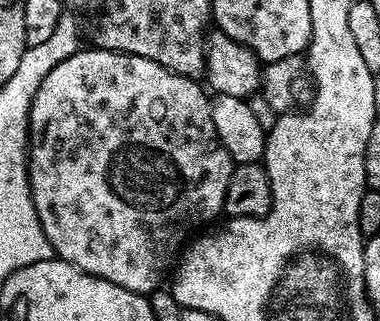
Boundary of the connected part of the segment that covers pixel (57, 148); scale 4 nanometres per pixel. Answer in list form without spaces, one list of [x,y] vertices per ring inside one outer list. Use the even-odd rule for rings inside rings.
[[[78,49],[74,55],[67,57],[67,61],[59,61],[59,65],[55,65],[55,69],[51,69],[47,77],[43,77],[35,93],[29,110],[29,192],[33,194],[35,213],[56,258],[65,259],[89,275],[111,281],[128,291],[136,291],[138,295],[148,296],[149,292],[162,286],[161,278],[164,277],[165,270],[167,275],[175,256],[186,242],[185,231],[200,223],[209,223],[217,214],[220,216],[224,212],[231,160],[225,146],[217,138],[215,111],[212,106],[209,108],[210,96],[198,80],[171,73],[155,61],[147,61],[147,57],[124,55],[118,51],[88,50]]]

